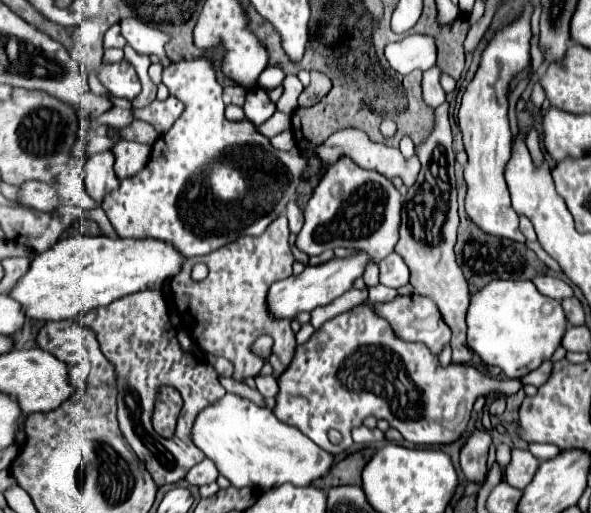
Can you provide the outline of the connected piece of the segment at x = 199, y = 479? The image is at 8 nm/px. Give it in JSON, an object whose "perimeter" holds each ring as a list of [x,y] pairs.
{"perimeter":[[[205,458],[203,462],[195,464],[195,466],[187,472],[185,480],[187,480],[189,484],[193,484],[193,486],[203,486],[203,484],[215,482],[215,480],[217,480],[217,476],[219,476],[217,468],[213,468],[213,462]]]}

